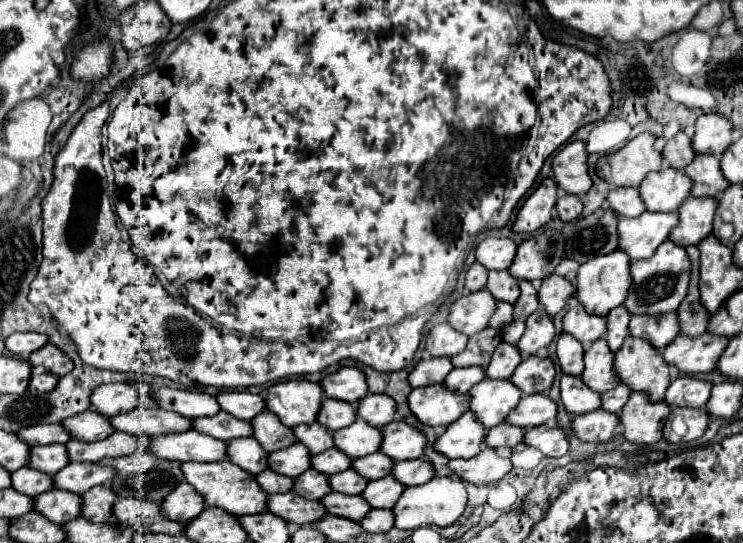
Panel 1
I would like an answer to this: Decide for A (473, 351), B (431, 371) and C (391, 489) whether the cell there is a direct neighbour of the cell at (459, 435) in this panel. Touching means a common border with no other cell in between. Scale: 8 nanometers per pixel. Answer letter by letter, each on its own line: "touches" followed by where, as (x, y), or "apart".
A: apart
B: apart
C: apart

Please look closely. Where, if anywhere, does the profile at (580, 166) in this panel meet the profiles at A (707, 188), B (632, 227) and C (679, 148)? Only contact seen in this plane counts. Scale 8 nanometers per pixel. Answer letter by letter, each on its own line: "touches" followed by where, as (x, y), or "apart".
A: apart
B: apart
C: apart

